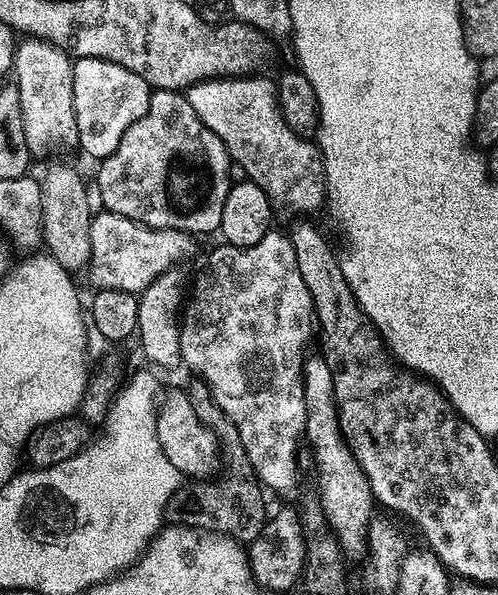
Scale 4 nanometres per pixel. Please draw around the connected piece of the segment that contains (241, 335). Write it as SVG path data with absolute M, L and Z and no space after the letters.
M273 230L267 232L262 242L254 242L254 246L239 248L233 244L221 243L208 256L204 269L196 276L196 285L191 285L190 295L182 309L180 322L180 345L182 346L181 361L192 374L198 374L199 379L208 384L208 389L214 394L214 402L222 406L222 410L234 422L234 426L240 435L240 445L246 450L248 461L252 463L252 471L255 479L265 489L273 488L276 492L288 492L296 484L296 446L302 442L304 436L304 423L306 418L306 402L302 390L302 370L304 369L304 357L308 339L314 336L314 317L312 303L310 302L310 290L306 290L306 282L302 282L302 273L298 271L298 261L294 259L294 246L289 242L287 235L282 231Z

